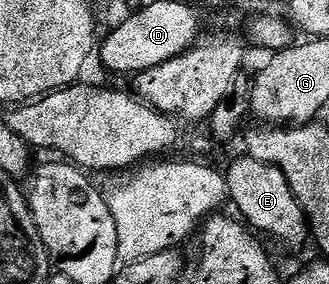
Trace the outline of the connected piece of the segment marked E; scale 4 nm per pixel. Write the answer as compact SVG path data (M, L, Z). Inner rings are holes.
M241 155L224 169L229 204L238 208L237 216L251 230L275 237L286 249L302 249L311 240L306 212L294 198L288 179L274 165L265 165L248 155ZM262 232L262 233L261 233Z

